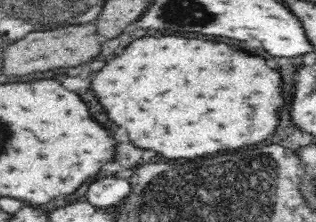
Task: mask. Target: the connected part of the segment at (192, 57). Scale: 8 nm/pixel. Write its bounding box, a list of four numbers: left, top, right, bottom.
[90,36,282,158]

